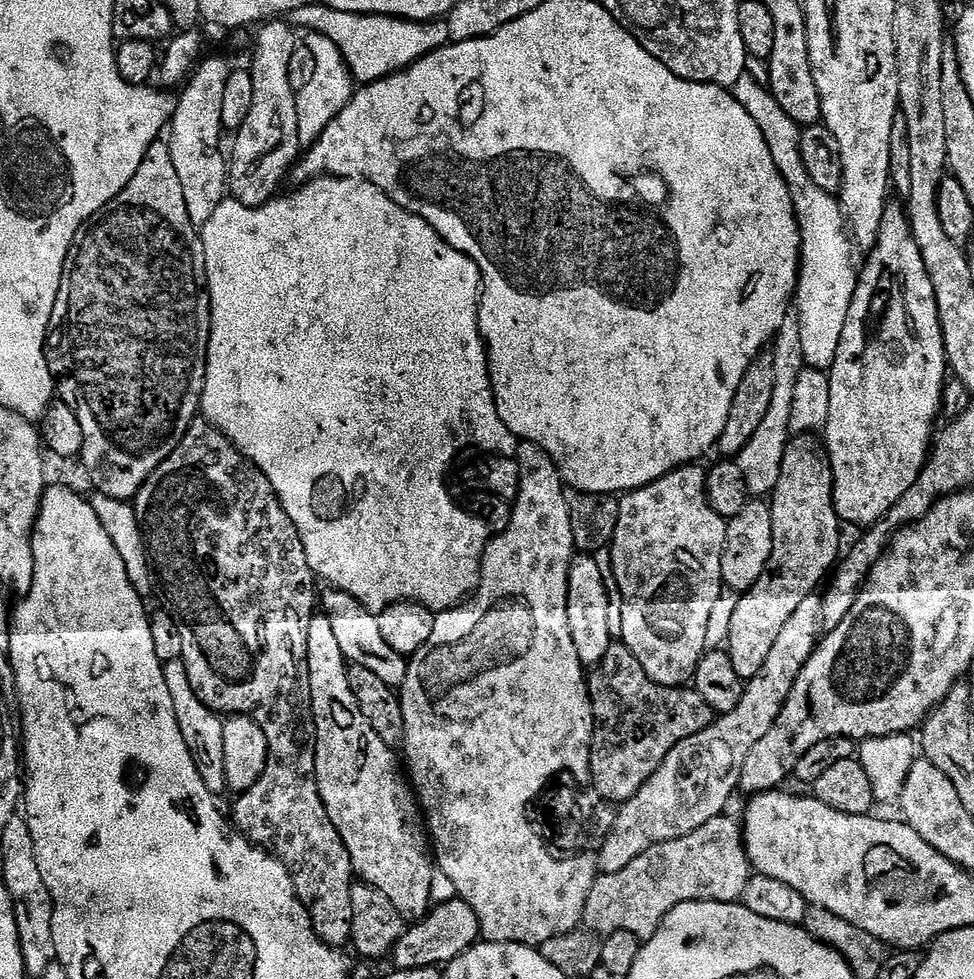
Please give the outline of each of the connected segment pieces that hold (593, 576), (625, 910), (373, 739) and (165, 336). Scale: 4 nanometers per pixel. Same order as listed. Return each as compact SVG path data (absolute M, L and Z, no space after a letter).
M584 550L573 556L572 569L568 575L568 613L572 622L572 633L576 635L578 652L588 666L599 664L606 650L610 650L610 646L614 643L612 636L614 592L610 587L610 564L605 557L603 560L592 552L595 551Z
M728 815L710 818L710 822L685 835L656 841L621 871L597 875L584 907L584 915L580 923L571 929L569 950L580 956L600 956L608 936L616 928L630 927L640 939L645 940L653 936L667 912L682 902L695 900L705 894L720 898L725 895L727 888L729 897L743 897L754 869L751 868L753 865L744 844L741 821Z
M328 614L313 615L310 622L309 676L313 694L313 716L317 726L316 781L328 806L328 812L331 813L333 822L340 827L342 838L350 850L352 867L359 875L360 872L364 875L361 877L367 883L382 890L382 894L386 894L386 898L390 898L390 902L394 902L394 906L400 909L401 913L423 914L433 903L434 860L430 855L430 832L426 827L426 816L418 803L409 777L402 771L401 761L399 764L392 753L393 745L380 737L380 731L373 726L372 719L356 697L345 645L341 644Z
M161 138L146 150L142 166L130 178L130 182L110 203L100 209L98 215L81 231L70 267L66 272L66 300L68 296L68 340L72 343L72 360L76 363L76 384L80 387L78 413L84 435L82 459L92 468L100 471L100 476L113 488L120 498L132 495L147 482L160 467L161 462L172 453L173 448L184 439L192 421L197 419L204 399L204 383L208 373L208 347L212 329L212 295L208 289L206 270L206 250L201 229L192 221L186 204L186 194L182 188L182 178L172 157L172 145Z

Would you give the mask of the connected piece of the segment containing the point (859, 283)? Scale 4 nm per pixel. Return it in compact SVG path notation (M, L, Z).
M903 203L885 204L880 233L867 256L868 261L865 264L863 261L858 272L846 326L842 326L838 354L828 372L830 414L822 429L832 467L832 500L836 503L836 513L841 521L848 523L849 520L859 526L878 523L920 477L937 431L935 420L944 396L944 379L950 376L934 282L930 280Z

